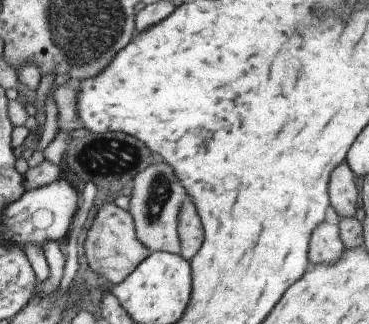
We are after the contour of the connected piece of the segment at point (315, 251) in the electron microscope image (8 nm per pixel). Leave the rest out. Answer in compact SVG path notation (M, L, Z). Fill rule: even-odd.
M320 222L310 235L307 260L310 266L316 264L330 265L339 259L344 249L345 247L340 241L337 224Z

